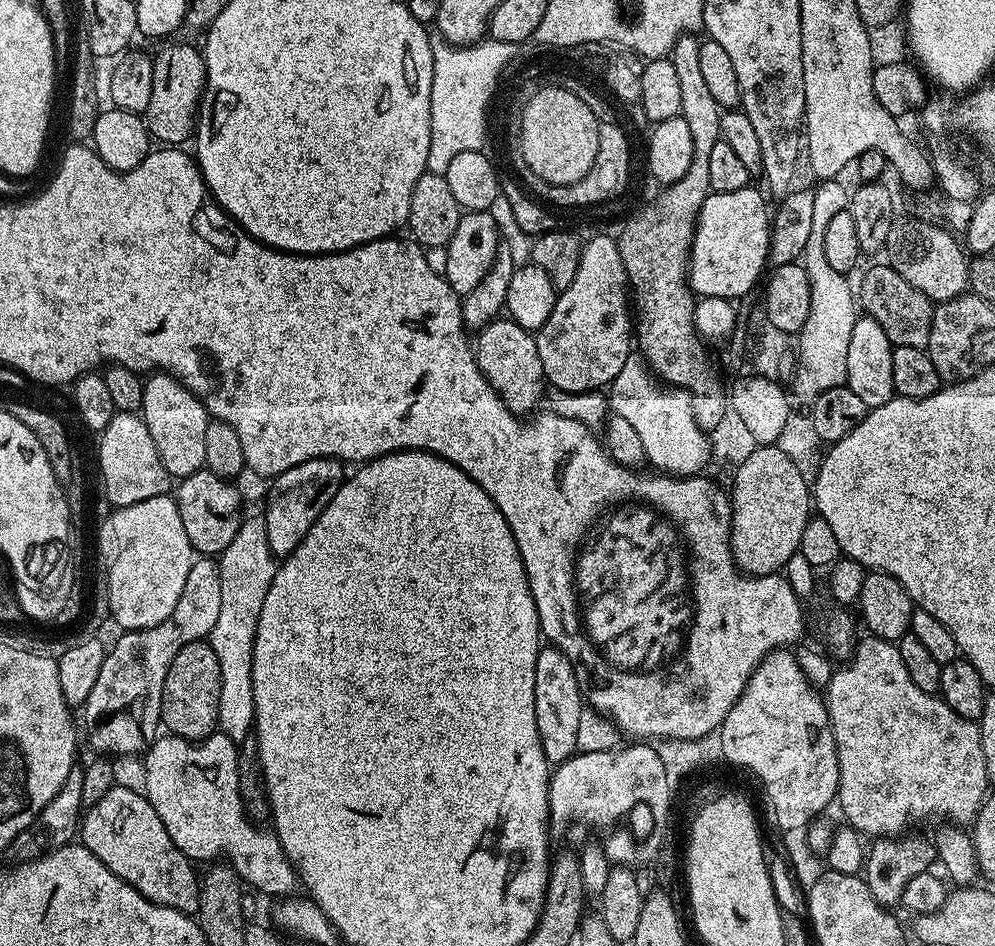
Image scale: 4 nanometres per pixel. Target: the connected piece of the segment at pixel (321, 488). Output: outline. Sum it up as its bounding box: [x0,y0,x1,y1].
[262,458,346,558]

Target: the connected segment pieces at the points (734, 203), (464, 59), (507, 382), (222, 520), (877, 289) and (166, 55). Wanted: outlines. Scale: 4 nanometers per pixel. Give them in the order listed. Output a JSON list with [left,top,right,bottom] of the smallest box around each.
[[688,186,772,302],[428,38,512,176],[474,318,546,414],[174,470,242,557],[858,263,934,349],[142,42,206,146]]

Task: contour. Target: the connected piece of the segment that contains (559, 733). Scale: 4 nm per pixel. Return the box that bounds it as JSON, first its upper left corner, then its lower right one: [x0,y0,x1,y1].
[534,646,585,765]

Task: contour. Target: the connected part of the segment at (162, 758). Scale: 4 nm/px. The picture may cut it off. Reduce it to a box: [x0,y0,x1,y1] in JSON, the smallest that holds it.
[142,731,297,898]

